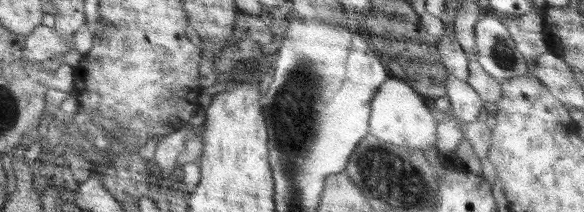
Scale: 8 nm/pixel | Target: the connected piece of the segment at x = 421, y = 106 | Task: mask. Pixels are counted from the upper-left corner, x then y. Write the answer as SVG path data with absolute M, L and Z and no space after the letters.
M389 76L378 87L370 108L370 135L396 146L407 146L421 151L435 146L438 124L430 111L429 100L402 79Z

